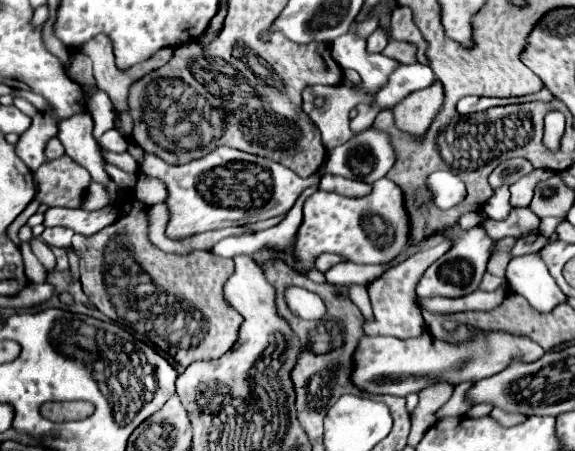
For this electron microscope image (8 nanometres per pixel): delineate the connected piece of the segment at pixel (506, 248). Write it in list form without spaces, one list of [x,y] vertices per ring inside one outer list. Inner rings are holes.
[[[505,237],[501,239],[496,247],[496,254],[494,258],[488,262],[488,272],[494,274],[494,276],[504,276],[506,274],[506,266],[510,262],[510,250],[516,242],[516,238]]]

